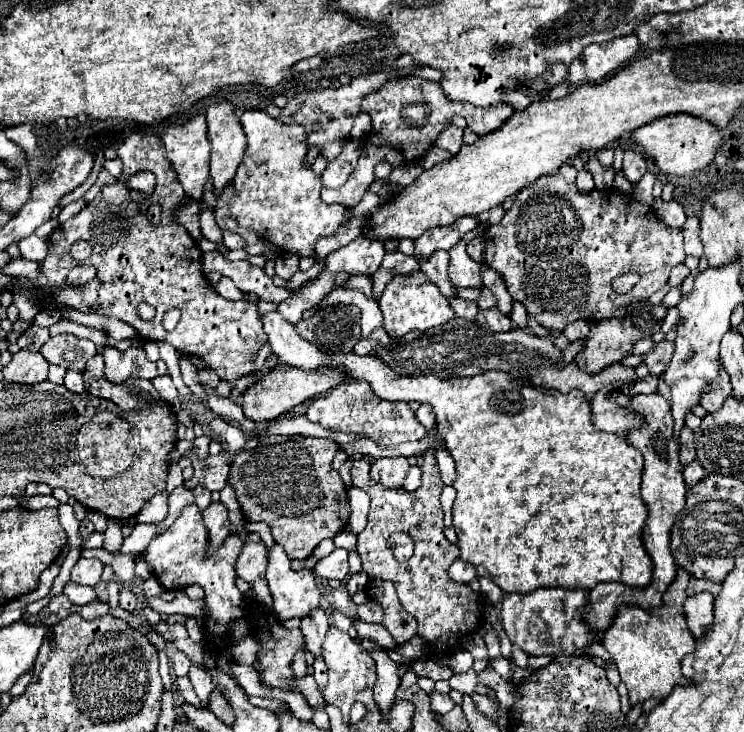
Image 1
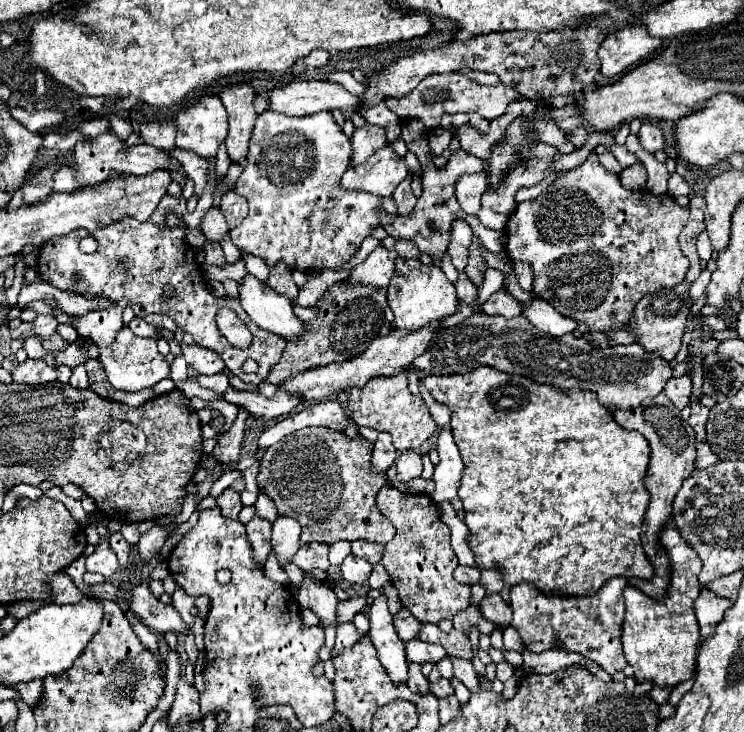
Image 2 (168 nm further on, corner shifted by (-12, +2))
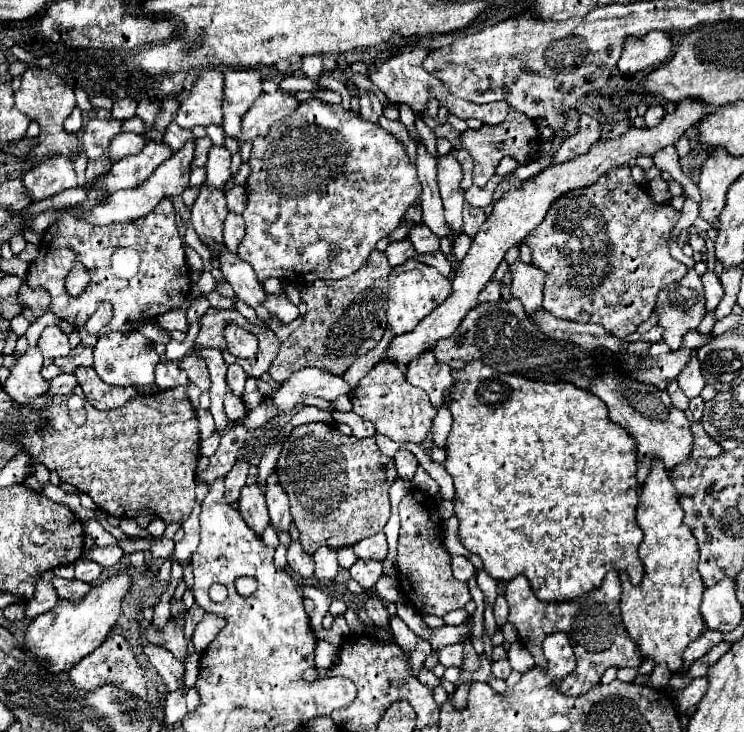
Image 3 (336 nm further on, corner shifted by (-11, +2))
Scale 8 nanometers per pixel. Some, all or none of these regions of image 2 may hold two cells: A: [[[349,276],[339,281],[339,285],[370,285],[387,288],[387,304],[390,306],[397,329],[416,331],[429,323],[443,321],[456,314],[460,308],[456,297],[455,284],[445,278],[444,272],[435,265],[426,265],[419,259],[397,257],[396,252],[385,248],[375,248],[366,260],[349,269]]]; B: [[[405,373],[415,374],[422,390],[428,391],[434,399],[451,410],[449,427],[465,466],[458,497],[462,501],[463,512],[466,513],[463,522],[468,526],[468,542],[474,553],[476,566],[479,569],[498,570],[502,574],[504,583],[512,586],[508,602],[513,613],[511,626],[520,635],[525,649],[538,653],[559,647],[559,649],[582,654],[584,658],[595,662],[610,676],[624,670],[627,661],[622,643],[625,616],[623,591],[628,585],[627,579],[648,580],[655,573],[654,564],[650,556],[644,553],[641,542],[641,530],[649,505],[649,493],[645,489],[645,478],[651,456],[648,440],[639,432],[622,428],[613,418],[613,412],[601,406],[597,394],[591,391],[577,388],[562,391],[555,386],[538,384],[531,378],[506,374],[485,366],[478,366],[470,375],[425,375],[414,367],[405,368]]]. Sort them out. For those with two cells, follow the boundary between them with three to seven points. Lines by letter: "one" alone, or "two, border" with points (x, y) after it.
A: two, border (397, 257), (394, 261), (394, 269), (387, 287)
B: two, border (626, 579), (610, 577), (594, 593), (582, 595), (544, 593), (528, 581), (512, 586)

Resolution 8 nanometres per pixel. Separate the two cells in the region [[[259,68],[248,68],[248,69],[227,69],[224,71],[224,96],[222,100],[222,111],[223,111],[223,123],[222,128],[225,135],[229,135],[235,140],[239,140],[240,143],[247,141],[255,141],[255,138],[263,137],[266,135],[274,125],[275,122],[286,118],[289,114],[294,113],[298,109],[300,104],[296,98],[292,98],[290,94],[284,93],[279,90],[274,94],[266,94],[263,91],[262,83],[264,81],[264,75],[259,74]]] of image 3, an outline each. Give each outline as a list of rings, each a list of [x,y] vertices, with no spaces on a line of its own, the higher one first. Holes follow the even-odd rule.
[[[259,68],[227,69],[224,71],[224,96],[222,100],[223,123],[225,135],[238,140],[241,134],[241,121],[243,116],[259,95],[264,93],[262,83],[264,75],[259,74]]]
[[[279,90],[274,94],[262,93],[255,99],[241,121],[240,143],[255,141],[266,135],[275,122],[294,113],[300,104],[290,94]]]

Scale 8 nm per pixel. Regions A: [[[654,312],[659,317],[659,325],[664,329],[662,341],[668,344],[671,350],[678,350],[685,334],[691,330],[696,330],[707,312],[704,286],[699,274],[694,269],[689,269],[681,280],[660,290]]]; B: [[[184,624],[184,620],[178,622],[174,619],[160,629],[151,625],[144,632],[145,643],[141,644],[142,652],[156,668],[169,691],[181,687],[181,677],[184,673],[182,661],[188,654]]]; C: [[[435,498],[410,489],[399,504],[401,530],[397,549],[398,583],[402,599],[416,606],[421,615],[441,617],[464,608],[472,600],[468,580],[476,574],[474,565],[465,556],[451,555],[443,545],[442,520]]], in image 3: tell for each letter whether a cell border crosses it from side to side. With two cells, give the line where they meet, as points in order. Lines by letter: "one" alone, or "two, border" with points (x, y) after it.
A: one
B: two, border (145, 642), (165, 647), (181, 661)
C: two, border (452, 556), (450, 558), (452, 575), (466, 582)

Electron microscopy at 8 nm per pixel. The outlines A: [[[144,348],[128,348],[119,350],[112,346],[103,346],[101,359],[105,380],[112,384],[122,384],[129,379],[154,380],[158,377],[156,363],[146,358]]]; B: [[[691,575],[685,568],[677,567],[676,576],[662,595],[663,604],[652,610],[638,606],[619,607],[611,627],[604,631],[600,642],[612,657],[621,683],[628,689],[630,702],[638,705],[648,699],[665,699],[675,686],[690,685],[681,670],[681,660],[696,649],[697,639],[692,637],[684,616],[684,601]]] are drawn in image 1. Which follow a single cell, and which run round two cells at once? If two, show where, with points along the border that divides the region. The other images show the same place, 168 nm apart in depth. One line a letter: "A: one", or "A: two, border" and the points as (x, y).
A: one
B: one

